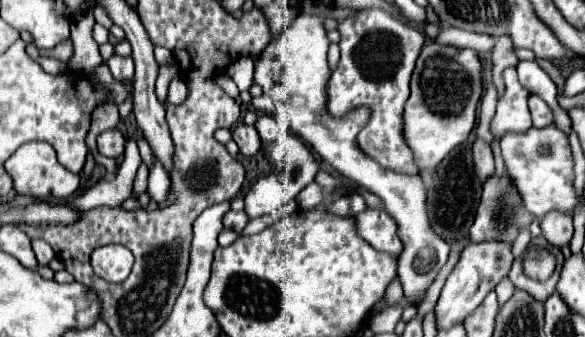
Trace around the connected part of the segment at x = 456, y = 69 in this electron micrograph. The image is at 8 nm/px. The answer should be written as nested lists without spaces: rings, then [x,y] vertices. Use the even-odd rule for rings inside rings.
[[[430,42],[422,48],[420,58],[414,68],[414,74],[412,74],[412,82],[410,82],[412,94],[410,94],[410,98],[406,102],[406,110],[404,110],[404,134],[406,134],[408,146],[412,148],[414,160],[420,170],[438,166],[442,162],[442,158],[452,148],[456,148],[458,144],[462,144],[470,136],[470,132],[476,124],[476,108],[478,108],[478,102],[484,94],[482,68],[484,68],[482,56],[476,50],[440,46],[436,42]]]

